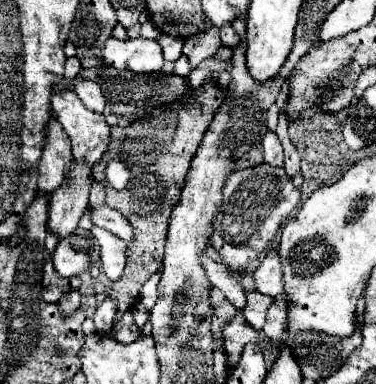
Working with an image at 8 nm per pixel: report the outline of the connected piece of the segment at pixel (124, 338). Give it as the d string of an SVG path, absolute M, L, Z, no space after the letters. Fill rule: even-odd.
M128 310L118 322L114 323L112 336L122 344L131 344L138 338L140 330L134 324L133 313Z

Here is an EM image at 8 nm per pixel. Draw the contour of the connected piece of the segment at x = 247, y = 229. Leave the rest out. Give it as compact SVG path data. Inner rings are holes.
M260 164L256 168L232 172L224 186L224 202L216 218L216 232L212 234L210 246L220 254L222 262L230 266L234 274L238 274L244 266L248 266L262 252L266 252L282 222L292 216L298 204L300 190L294 188L284 168Z

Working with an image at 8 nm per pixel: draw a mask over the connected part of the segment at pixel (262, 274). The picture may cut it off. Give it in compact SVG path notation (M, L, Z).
M270 248L266 252L266 258L254 272L256 288L272 298L278 298L284 294L284 280L282 280L282 264L280 264L280 254L276 248Z

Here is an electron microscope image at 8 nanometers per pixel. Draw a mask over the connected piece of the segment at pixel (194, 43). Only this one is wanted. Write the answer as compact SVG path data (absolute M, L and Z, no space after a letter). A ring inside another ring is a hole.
M210 28L208 32L200 34L200 36L190 36L188 40L184 40L184 48L182 54L188 58L190 68L198 68L198 64L204 58L210 58L218 52L218 48L222 46L220 36L218 36L218 28Z

